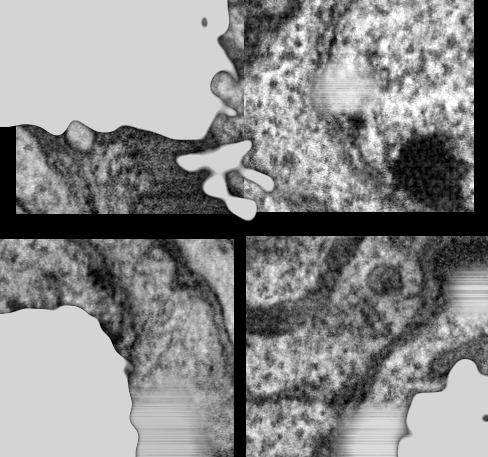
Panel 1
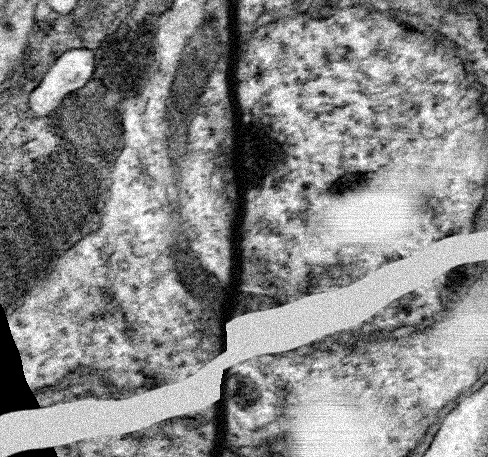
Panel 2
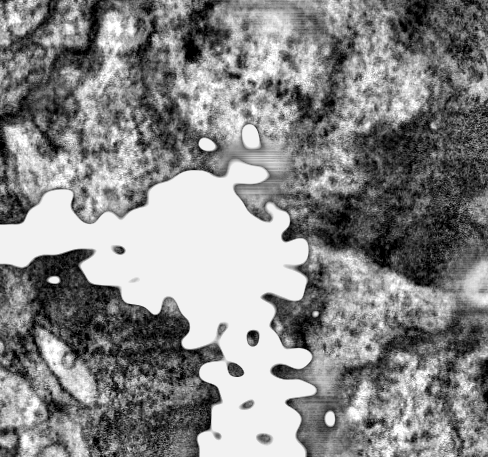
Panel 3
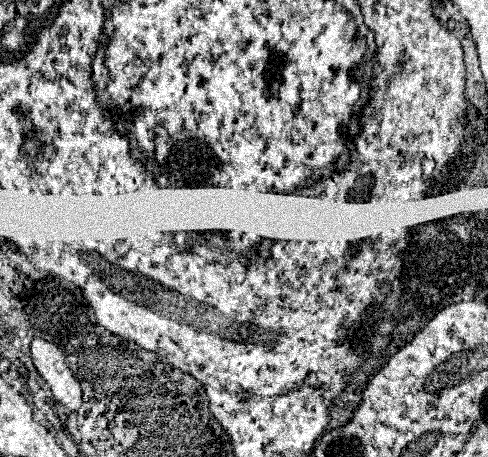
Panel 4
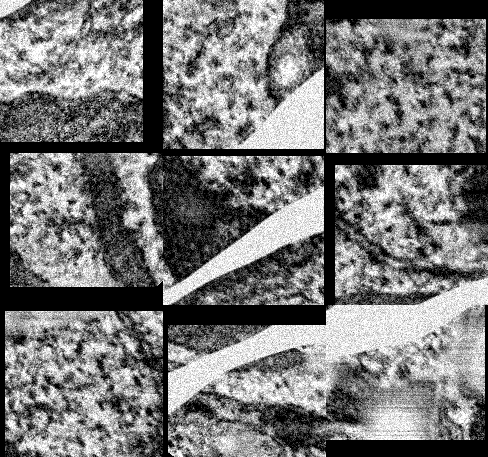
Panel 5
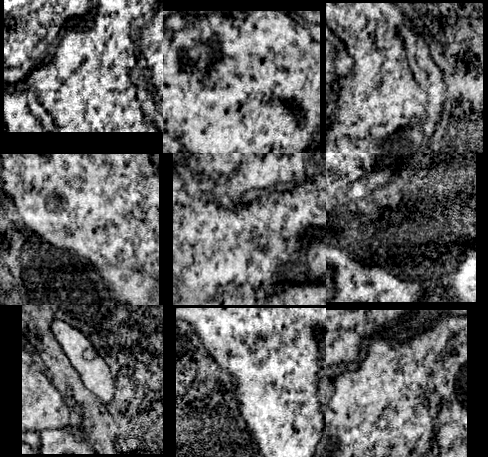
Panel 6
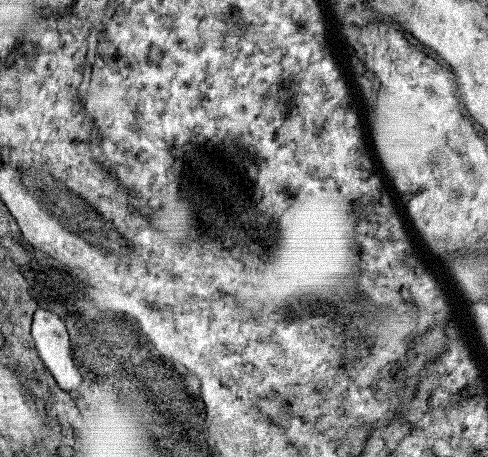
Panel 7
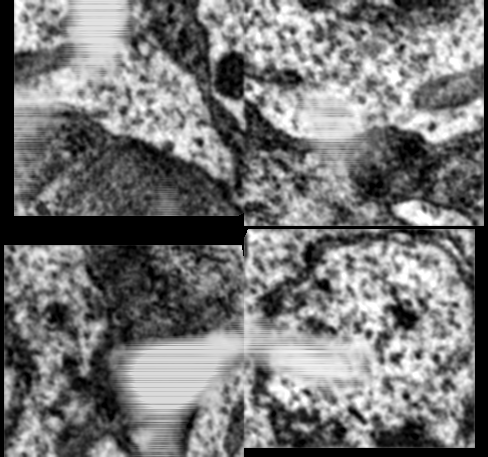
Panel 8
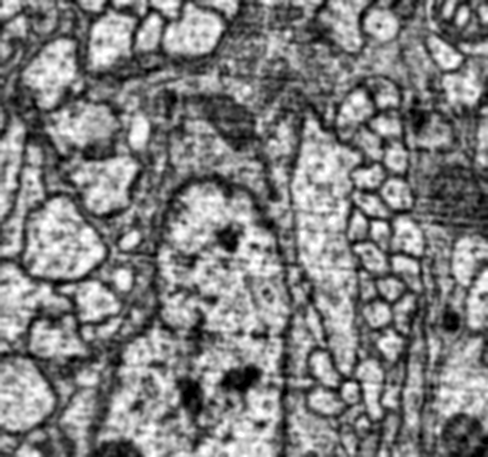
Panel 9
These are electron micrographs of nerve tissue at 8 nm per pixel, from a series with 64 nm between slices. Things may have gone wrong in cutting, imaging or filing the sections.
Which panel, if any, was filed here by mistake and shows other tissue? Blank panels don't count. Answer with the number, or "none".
9

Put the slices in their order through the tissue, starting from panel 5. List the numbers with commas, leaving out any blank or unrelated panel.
5, 7, 2, 1, 4, 8, 6, 3

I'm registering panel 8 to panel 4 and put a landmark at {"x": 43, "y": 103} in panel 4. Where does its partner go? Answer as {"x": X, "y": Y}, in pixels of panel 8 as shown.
{"x": 268, "y": 58}

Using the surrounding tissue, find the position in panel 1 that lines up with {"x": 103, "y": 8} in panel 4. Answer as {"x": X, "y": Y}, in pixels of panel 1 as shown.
{"x": 334, "y": 19}

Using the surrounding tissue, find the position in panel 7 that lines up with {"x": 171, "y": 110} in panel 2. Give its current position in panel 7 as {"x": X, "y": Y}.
{"x": 119, "y": 258}

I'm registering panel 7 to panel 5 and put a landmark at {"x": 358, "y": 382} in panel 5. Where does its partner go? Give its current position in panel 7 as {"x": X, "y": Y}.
{"x": 348, "y": 284}

